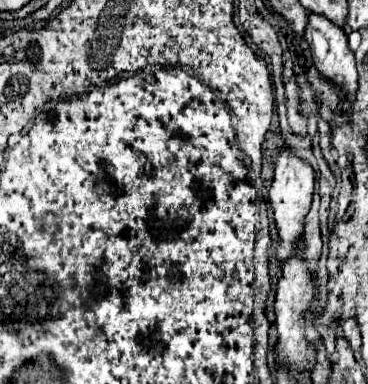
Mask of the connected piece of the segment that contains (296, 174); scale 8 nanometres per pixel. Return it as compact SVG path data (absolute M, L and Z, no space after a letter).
M283 149L277 157L275 163L275 179L269 189L269 203L273 207L273 219L279 231L279 241L275 245L275 257L283 265L297 249L297 243L303 235L303 225L305 225L305 215L309 213L311 199L313 199L313 183L315 183L315 173L311 165L305 159L295 157L289 149Z

